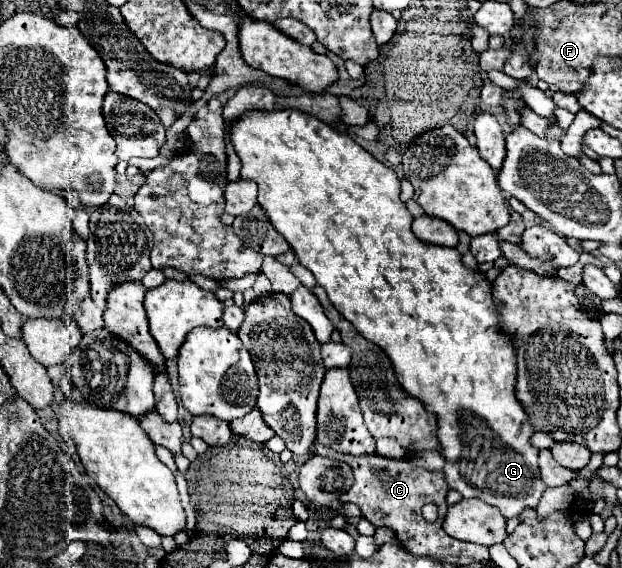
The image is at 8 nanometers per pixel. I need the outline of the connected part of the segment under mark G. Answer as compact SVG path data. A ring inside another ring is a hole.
M290 108L288 110L272 110L272 112L248 110L228 126L228 136L230 136L230 142L242 162L242 172L240 172L242 178L258 184L258 204L264 208L264 212L268 214L268 218L270 218L272 226L278 230L278 234L282 234L288 240L298 262L314 274L316 282L326 290L334 308L346 320L350 320L352 326L368 342L374 342L374 344L382 346L382 350L386 350L386 354L394 362L394 372L398 374L398 380L402 382L402 386L410 394L414 394L414 398L418 398L420 402L430 406L430 410L434 410L434 414L438 414L438 422L440 422L438 438L444 448L442 450L442 456L446 458L444 478L446 478L448 486L452 490L460 492L462 498L480 498L482 502L498 506L500 512L504 514L504 518L512 518L512 516L520 514L524 508L536 508L546 486L542 484L540 474L538 474L538 462L536 462L538 448L534 448L528 442L534 428L530 426L526 412L522 410L518 398L514 396L514 388L516 388L514 346L510 344L508 338L500 336L500 318L494 314L494 308L492 308L490 282L484 280L484 276L480 272L468 270L462 264L462 254L456 248L432 246L432 244L426 244L414 236L414 232L410 230L410 224L414 218L406 210L404 202L400 200L400 180L398 180L396 172L388 166L384 166L382 162L378 162L370 152L366 152L362 146L358 146L348 134L340 132L336 126L322 122L312 114L306 114L300 110L290 110Z

